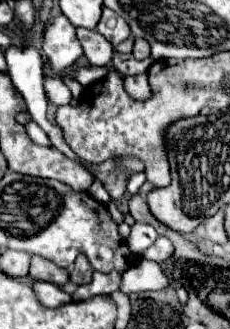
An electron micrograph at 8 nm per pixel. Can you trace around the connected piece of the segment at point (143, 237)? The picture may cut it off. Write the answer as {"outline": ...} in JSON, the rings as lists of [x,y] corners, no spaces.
{"outline":[[[135,223],[131,227],[129,235],[129,251],[135,255],[141,255],[143,251],[147,251],[155,239],[157,239],[157,231],[150,225],[143,225],[143,223]]]}

